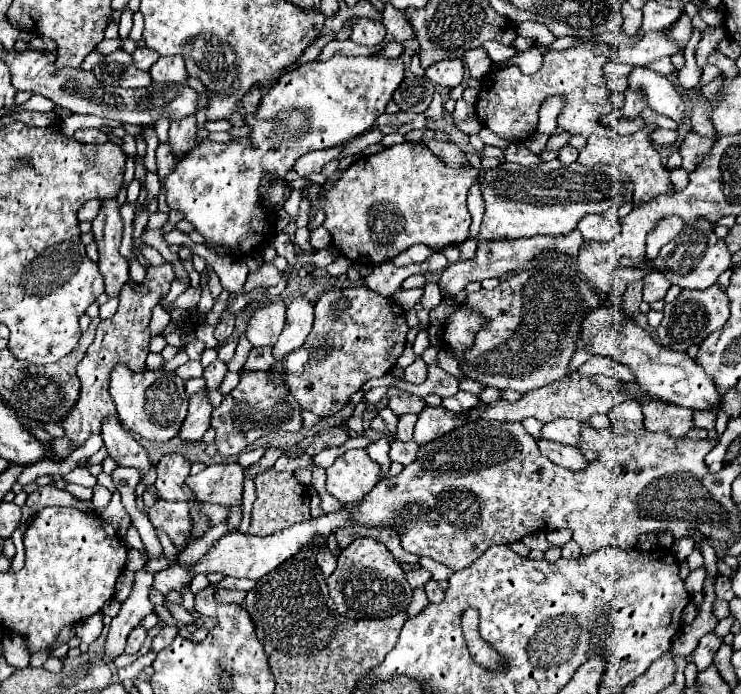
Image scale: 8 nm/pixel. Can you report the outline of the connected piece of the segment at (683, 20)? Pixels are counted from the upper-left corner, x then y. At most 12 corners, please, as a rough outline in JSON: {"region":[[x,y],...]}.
{"region":[[683,13],[673,29],[663,29],[683,51],[691,38],[689,16]]}

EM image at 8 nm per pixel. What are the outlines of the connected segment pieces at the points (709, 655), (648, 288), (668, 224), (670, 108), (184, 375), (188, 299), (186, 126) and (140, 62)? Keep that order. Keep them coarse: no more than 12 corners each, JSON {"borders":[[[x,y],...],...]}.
{"borders":[[[713,631],[701,637],[693,661],[703,671],[713,663],[723,639]],[[653,271],[643,279],[643,301],[663,299],[671,283]],[[665,217],[647,237],[647,257],[681,233],[681,217]],[[649,67],[629,73],[653,111],[683,119],[687,105],[665,75]],[[189,360],[175,374],[184,381],[203,375],[200,360]],[[189,287],[175,303],[165,307],[167,313],[173,309],[195,309],[201,289]],[[195,115],[171,119],[169,143],[175,157],[197,143]],[[137,47],[133,63],[137,69],[147,71],[159,53],[149,47]]]}

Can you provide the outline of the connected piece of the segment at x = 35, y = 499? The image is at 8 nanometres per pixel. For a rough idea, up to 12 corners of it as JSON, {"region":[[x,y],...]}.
{"region":[[41,487],[27,497],[33,511],[65,505],[93,511],[93,501],[77,499],[69,491]]}

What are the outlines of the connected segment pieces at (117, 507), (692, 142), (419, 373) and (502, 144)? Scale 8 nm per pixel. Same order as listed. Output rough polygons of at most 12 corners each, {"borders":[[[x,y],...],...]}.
{"borders":[[[113,493],[101,515],[115,527],[119,537],[125,535],[131,517]],[[689,131],[679,147],[683,169],[693,171],[709,153],[709,139]],[[415,359],[405,369],[407,383],[423,383],[427,365],[423,359]],[[483,127],[479,137],[485,145],[504,151],[510,143]]]}

